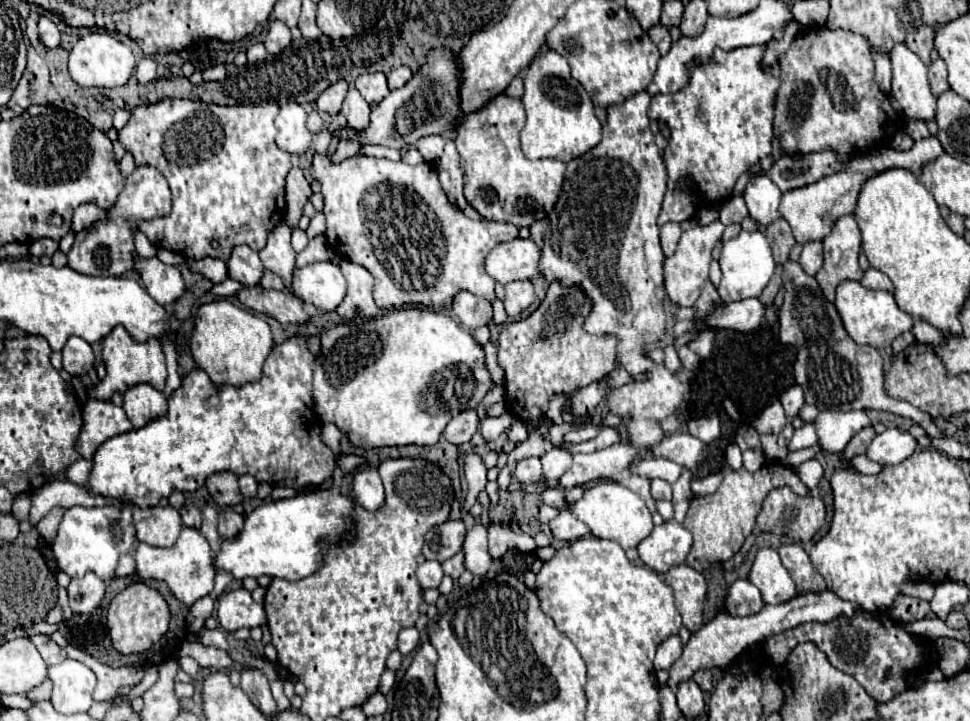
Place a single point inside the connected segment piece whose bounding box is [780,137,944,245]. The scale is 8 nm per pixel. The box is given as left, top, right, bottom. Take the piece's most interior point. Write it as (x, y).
(811, 211)

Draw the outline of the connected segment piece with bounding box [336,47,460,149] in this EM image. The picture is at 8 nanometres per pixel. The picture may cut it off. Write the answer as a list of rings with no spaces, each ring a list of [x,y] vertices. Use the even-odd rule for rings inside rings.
[[[432,49],[428,53],[426,63],[414,77],[402,87],[390,91],[386,99],[378,103],[378,107],[370,113],[370,125],[362,131],[352,129],[350,125],[338,127],[340,141],[358,141],[362,145],[386,145],[394,149],[402,149],[404,145],[414,145],[420,137],[426,135],[442,135],[444,139],[456,139],[456,131],[460,127],[460,81],[458,81],[458,57],[450,49]]]

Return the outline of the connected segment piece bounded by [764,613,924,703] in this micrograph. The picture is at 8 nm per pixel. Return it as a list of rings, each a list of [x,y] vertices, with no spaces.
[[[858,613],[852,619],[838,617],[830,623],[804,623],[794,629],[788,629],[780,635],[770,637],[764,643],[764,651],[774,663],[782,663],[790,649],[798,643],[814,641],[830,659],[830,663],[856,677],[856,681],[880,703],[892,699],[894,695],[906,689],[904,673],[912,671],[912,667],[922,665],[922,647],[916,643],[914,635],[910,635],[898,621],[890,615],[874,615],[874,613]]]

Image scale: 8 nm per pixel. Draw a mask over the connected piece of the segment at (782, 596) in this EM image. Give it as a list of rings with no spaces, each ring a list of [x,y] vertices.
[[[760,549],[748,579],[760,589],[764,603],[780,603],[796,597],[796,583],[780,561],[776,549]]]

